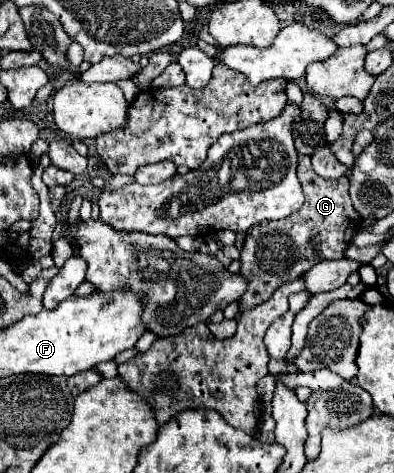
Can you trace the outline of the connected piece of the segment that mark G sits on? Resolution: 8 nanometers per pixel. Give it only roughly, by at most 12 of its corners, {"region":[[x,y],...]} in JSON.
{"region":[[299,155],[305,203],[247,231],[239,313],[313,263],[343,259],[361,229],[349,179]]}

